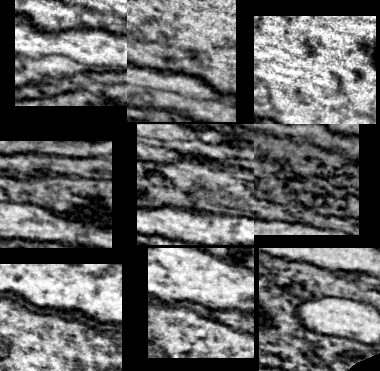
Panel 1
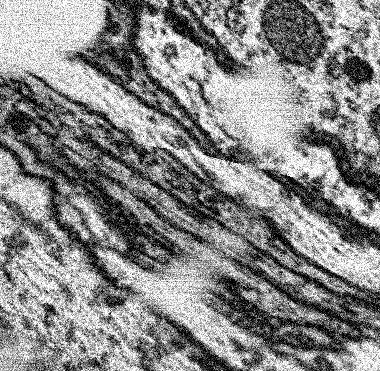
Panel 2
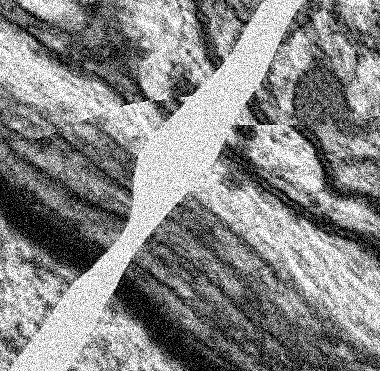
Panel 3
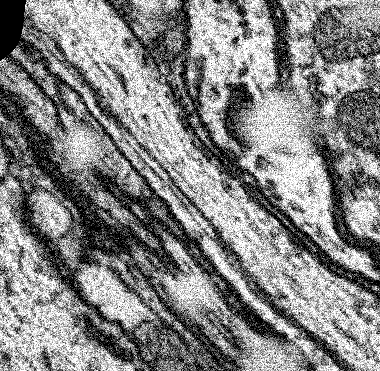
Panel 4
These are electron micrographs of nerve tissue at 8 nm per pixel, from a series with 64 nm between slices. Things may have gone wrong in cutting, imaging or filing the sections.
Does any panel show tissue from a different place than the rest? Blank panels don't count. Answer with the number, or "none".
none

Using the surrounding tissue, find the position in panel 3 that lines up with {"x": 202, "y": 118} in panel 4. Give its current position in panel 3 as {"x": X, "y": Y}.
{"x": 143, "y": 94}

